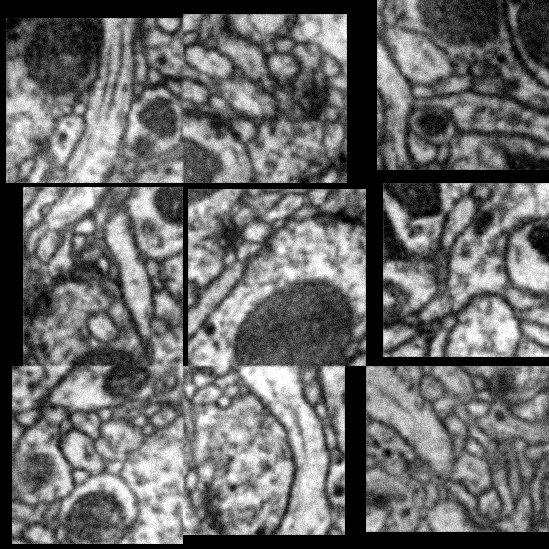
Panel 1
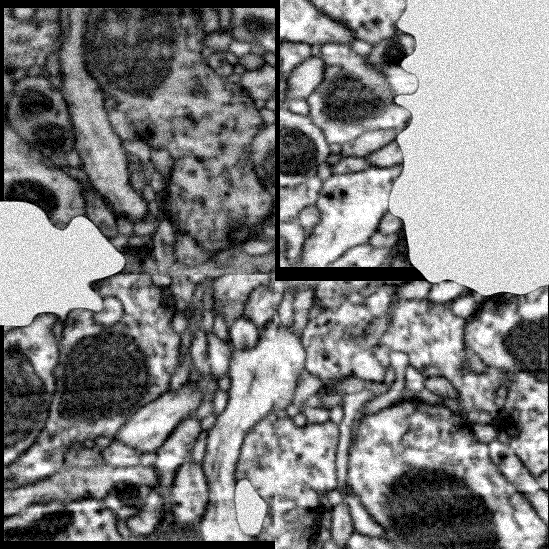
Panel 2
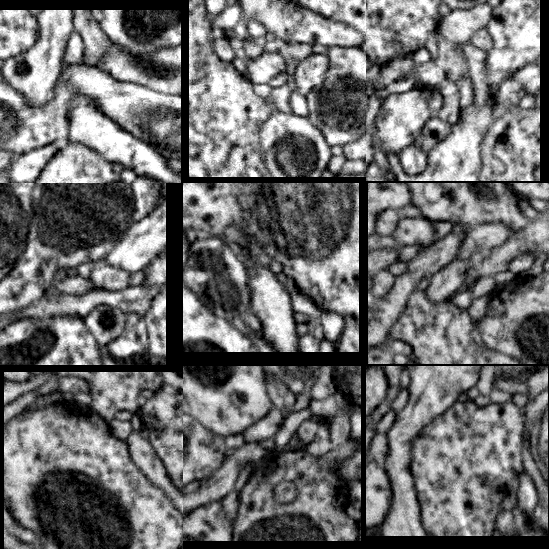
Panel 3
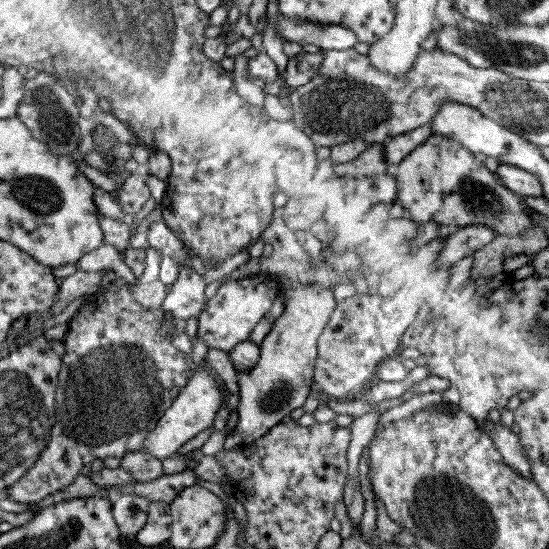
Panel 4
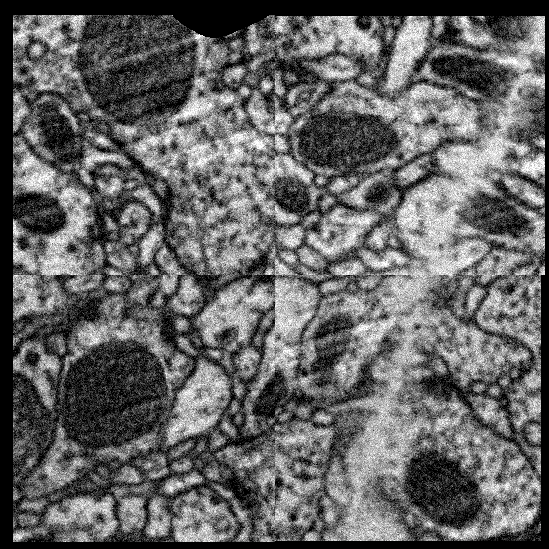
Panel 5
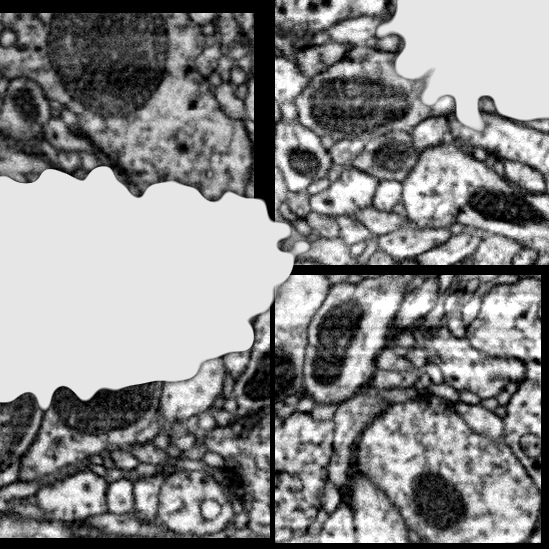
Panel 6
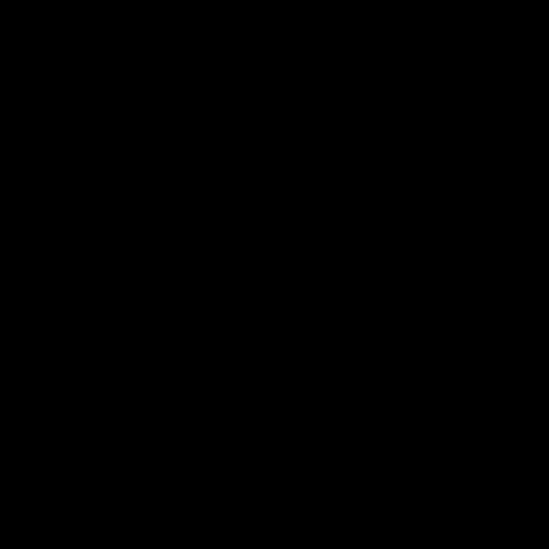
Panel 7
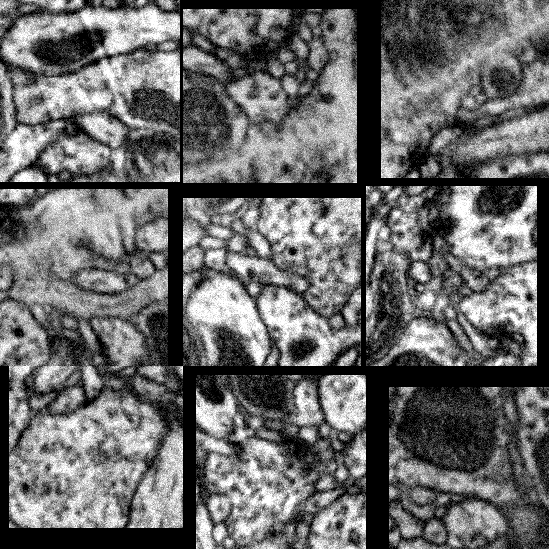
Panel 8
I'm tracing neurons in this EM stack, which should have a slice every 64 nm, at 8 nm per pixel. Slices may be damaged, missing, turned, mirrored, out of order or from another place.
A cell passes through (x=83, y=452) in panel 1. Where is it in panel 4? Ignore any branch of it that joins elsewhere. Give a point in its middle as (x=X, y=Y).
(x=302, y=68)

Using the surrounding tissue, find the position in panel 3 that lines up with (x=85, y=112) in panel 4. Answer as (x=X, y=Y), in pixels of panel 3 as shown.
(x=254, y=276)

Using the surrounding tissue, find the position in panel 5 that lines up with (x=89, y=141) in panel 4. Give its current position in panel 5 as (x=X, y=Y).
(x=91, y=161)

